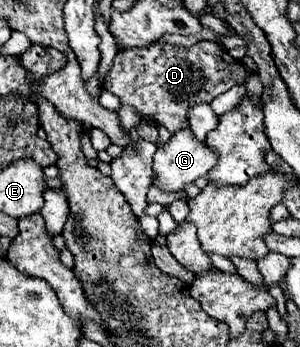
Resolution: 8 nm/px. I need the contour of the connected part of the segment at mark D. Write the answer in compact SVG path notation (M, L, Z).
M198 41L192 47L170 43L154 43L148 47L134 47L118 51L114 65L104 79L104 87L112 91L122 105L130 105L136 113L156 125L166 127L170 133L188 129L188 109L200 103L210 103L220 93L234 85L244 85L252 71L230 57L230 53L212 41Z

